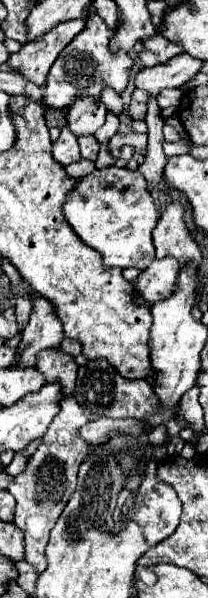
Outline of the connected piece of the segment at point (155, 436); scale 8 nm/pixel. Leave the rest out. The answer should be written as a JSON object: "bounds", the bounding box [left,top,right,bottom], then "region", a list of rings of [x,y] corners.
{"bounds":[147,424,167,446],"region":[[[163,424],[155,426],[147,435],[149,443],[153,446],[161,445],[165,442],[167,430]]]}

